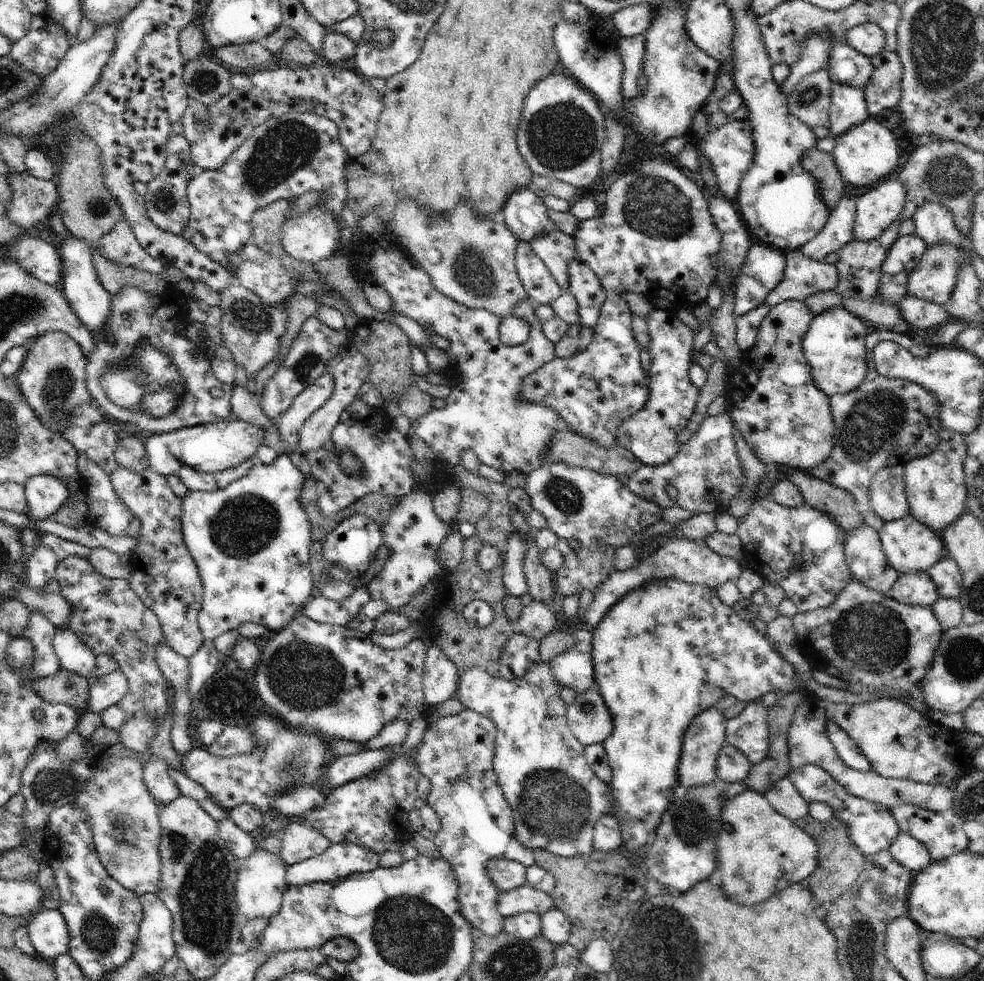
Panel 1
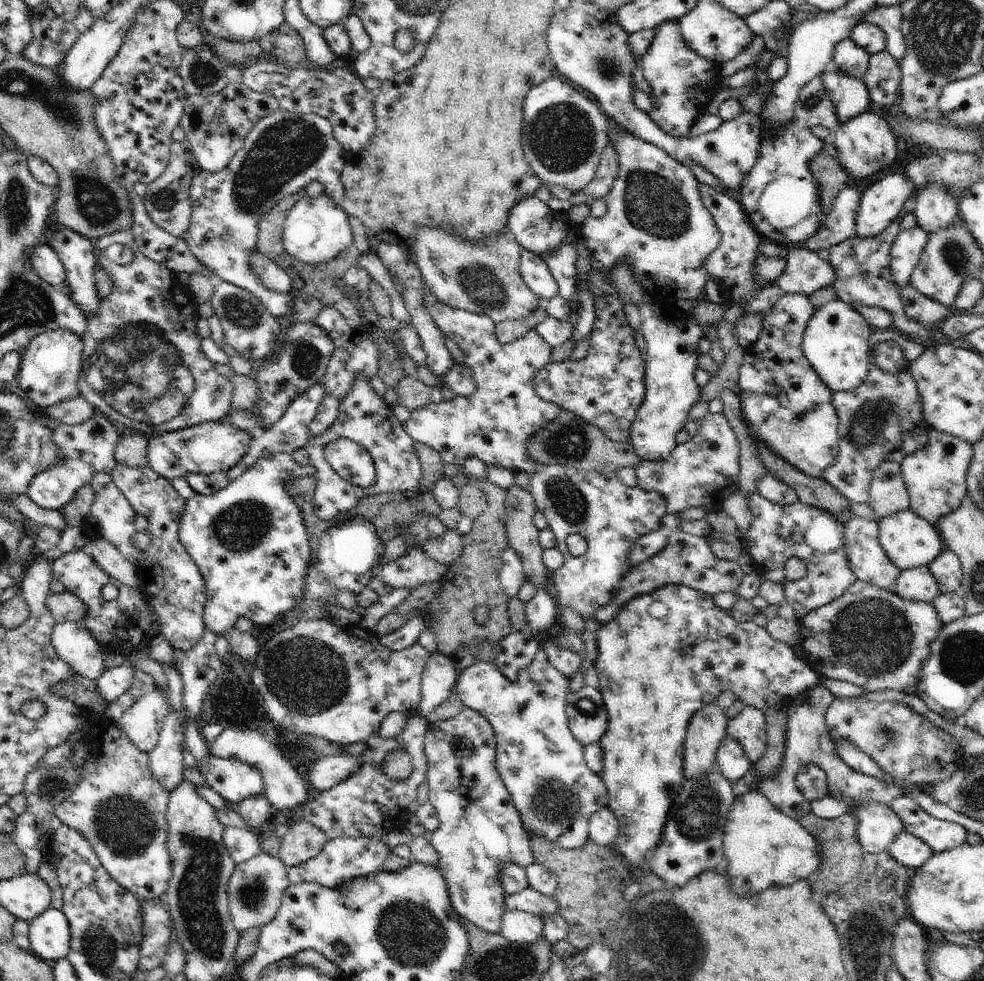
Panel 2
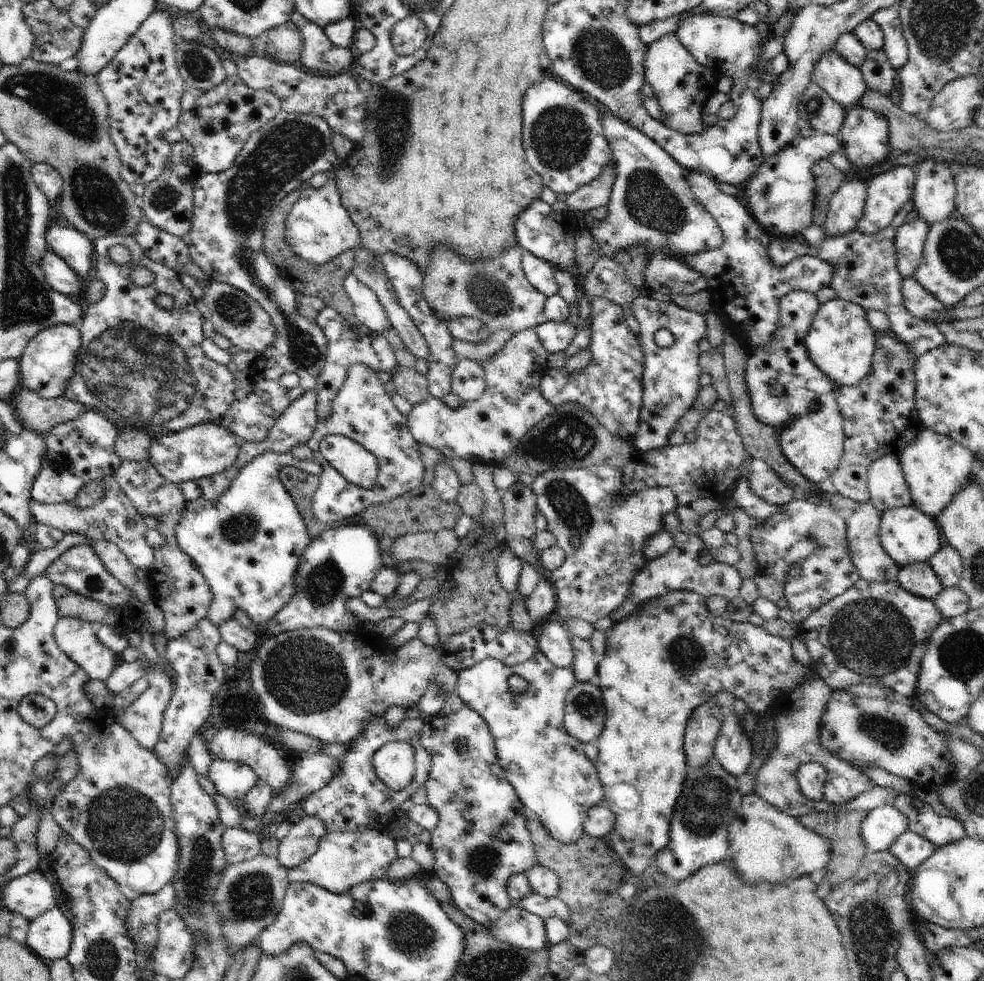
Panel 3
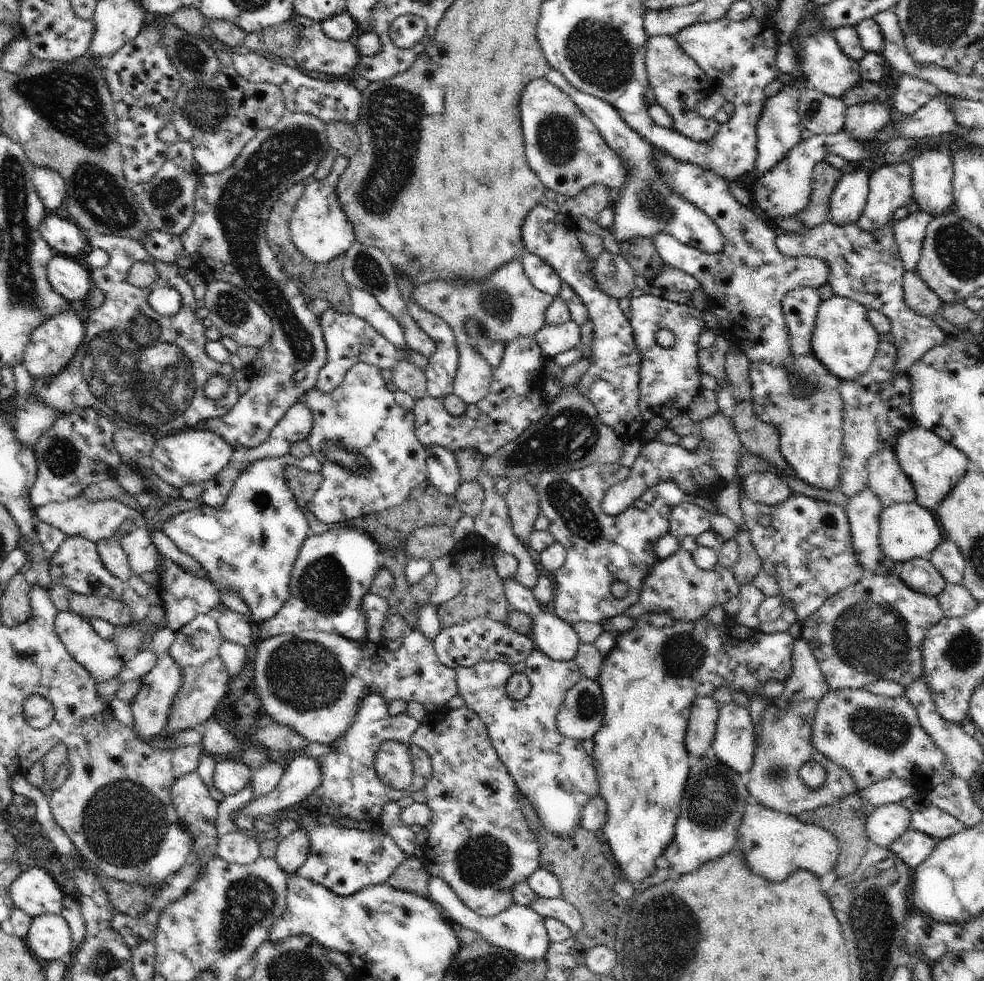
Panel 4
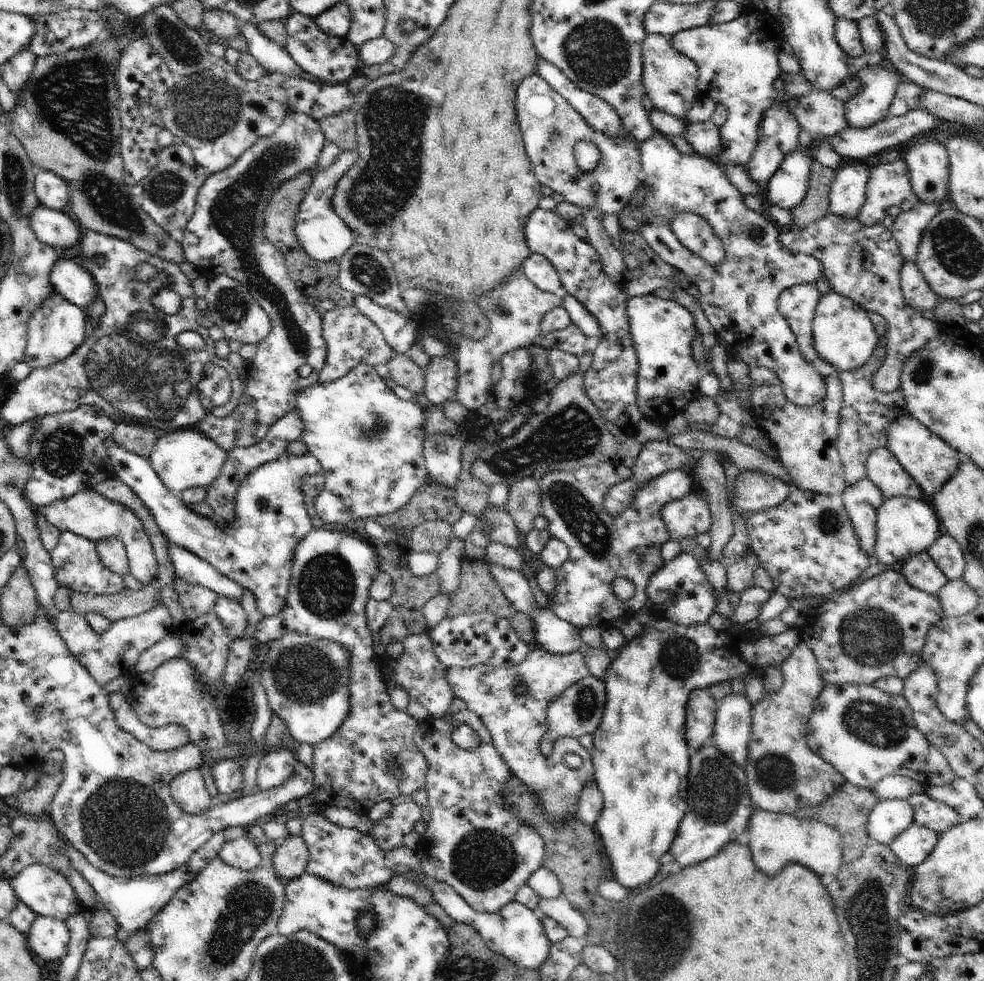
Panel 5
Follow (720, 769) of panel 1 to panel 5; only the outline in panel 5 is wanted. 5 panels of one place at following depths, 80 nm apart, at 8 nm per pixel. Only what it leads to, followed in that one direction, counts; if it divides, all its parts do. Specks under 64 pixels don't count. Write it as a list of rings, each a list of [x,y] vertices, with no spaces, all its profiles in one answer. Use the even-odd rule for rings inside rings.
[[[731,693],[717,703],[712,740],[718,750],[743,769],[752,732],[752,709],[746,695]]]

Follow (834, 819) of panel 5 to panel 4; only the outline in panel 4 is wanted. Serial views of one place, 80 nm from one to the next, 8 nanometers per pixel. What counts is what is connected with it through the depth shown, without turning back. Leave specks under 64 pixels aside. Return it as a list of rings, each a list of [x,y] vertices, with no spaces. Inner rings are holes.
[[[854,793],[845,799],[842,799],[833,807],[820,807],[816,811],[806,811],[799,814],[796,818],[805,825],[814,825],[828,832],[831,832],[838,841],[839,855],[832,872],[842,878],[851,875],[860,864],[862,857],[866,854],[871,843],[867,837],[865,824],[867,818],[874,812],[874,807],[870,803],[863,801],[858,793]]]

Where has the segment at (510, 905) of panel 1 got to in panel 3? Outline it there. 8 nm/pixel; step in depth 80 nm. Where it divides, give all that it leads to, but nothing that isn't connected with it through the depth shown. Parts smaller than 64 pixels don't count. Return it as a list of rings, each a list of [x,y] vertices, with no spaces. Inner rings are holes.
[[[530,890],[529,894],[521,900],[512,901],[512,906],[520,907],[528,912],[536,914],[546,920],[548,917],[560,917],[564,922],[572,926],[570,910],[558,897],[548,897]]]

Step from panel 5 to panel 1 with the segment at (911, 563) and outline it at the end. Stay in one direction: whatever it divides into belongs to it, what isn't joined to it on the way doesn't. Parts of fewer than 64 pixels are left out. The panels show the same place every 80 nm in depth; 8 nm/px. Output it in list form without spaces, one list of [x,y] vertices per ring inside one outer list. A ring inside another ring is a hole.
[[[927,572],[902,573],[888,592],[890,598],[905,605],[931,607],[939,594]]]

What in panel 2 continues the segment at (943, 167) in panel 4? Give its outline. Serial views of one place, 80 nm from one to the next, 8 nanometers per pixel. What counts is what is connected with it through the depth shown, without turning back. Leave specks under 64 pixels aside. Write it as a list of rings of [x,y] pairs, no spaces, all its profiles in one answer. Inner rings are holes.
[[[937,183],[924,187],[915,199],[917,225],[928,234],[947,229],[960,214],[955,198]]]

